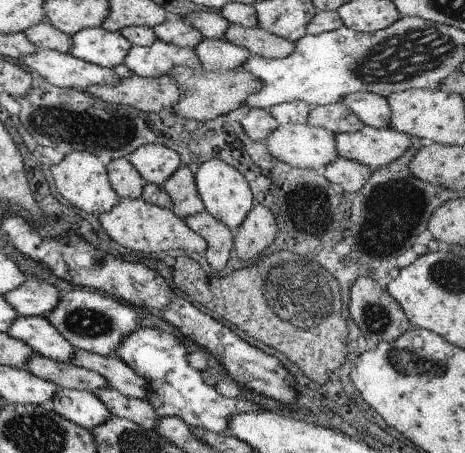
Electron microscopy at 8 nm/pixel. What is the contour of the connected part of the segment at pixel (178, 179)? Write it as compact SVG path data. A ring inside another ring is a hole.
M183 164L164 184L163 187L172 201L172 212L181 219L205 211L195 183L195 168Z

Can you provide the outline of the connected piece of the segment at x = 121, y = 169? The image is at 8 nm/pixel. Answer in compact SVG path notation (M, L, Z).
M127 158L112 159L105 167L110 184L121 200L141 198L146 182Z

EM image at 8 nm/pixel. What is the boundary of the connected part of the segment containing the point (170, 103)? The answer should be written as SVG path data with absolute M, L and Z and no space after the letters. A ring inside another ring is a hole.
M132 75L127 79L122 79L118 84L112 85L94 85L86 90L88 98L96 96L96 98L104 100L104 102L112 102L112 104L124 104L124 106L134 106L138 110L144 112L162 112L162 110L170 110L178 104L181 97L181 90L177 85L177 80L170 75L164 75L158 78L141 77Z

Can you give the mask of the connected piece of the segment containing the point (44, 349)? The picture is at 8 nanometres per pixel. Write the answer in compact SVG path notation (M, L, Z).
M16 317L7 332L32 347L34 353L71 363L76 350L44 317Z

